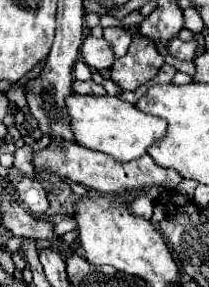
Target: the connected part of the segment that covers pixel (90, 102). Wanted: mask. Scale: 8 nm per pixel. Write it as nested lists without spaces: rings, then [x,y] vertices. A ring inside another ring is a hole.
[[[70,94],[66,98],[66,106],[72,118],[72,130],[74,130],[76,142],[80,142],[84,148],[110,154],[118,158],[120,162],[130,162],[134,158],[140,158],[142,154],[148,152],[148,148],[154,142],[158,142],[166,134],[164,118],[146,114],[138,110],[134,104],[128,104],[116,96]]]

